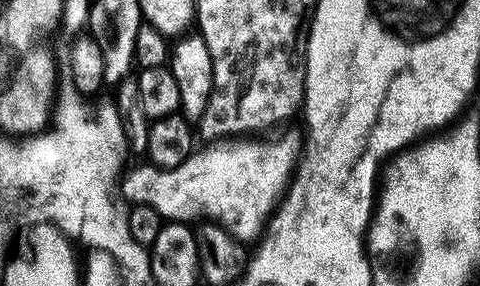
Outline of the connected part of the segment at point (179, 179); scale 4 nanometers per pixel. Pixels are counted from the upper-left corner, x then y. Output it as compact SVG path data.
M287 133L276 141L251 140L255 139L223 139L208 144L208 149L192 152L175 169L137 170L136 179L143 181L138 200L154 206L168 222L207 222L219 226L237 241L251 243L264 232L281 194L292 180L291 168L299 157L299 137Z

